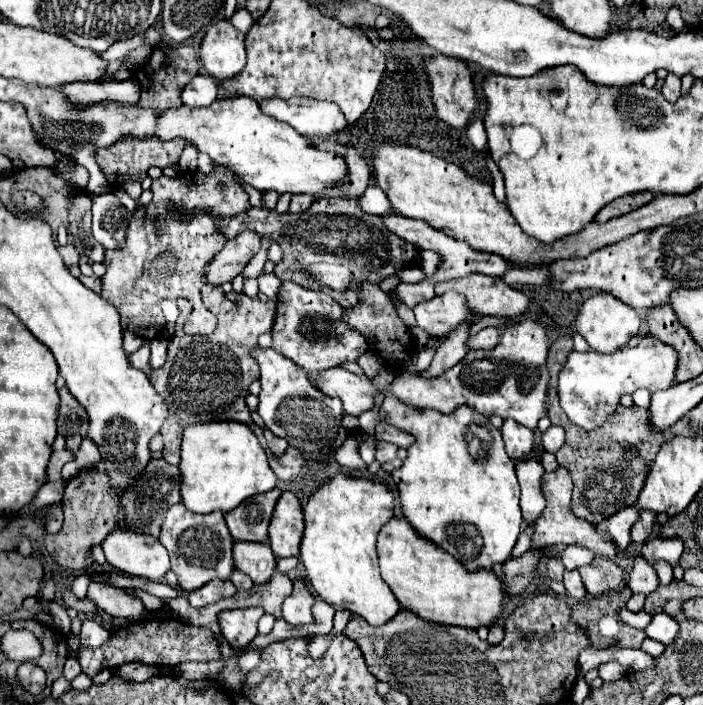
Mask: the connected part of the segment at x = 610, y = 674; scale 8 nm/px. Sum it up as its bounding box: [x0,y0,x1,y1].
[598,660,624,682]

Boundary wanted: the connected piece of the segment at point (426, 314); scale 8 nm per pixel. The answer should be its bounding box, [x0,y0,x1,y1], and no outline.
[414,292,472,336]

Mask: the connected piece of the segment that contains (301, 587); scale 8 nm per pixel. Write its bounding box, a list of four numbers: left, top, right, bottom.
[282,580,314,626]

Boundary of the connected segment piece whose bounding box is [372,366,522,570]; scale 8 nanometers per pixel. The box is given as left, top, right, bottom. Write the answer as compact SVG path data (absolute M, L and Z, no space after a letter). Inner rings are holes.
M382 366L372 382L385 396L384 404L380 406L380 418L414 436L414 444L408 448L408 458L398 470L392 472L392 480L396 482L400 492L404 516L416 528L418 534L440 544L446 552L456 556L470 570L504 564L522 530L522 512L518 506L520 486L516 480L516 466L506 456L500 430L490 424L490 418L470 406L460 406L450 414L440 414L434 410L420 412L414 408L406 408L402 402L394 400L388 390L396 374L397 370L388 370Z

